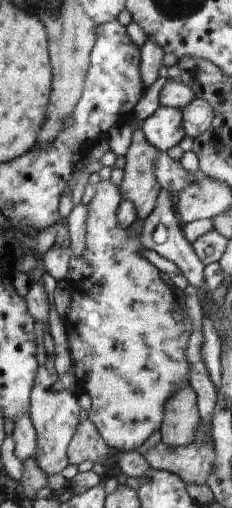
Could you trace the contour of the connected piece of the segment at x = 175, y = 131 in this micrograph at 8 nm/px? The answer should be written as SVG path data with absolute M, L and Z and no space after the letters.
M160 106L140 127L147 142L160 152L167 152L186 136L184 115L179 109Z

